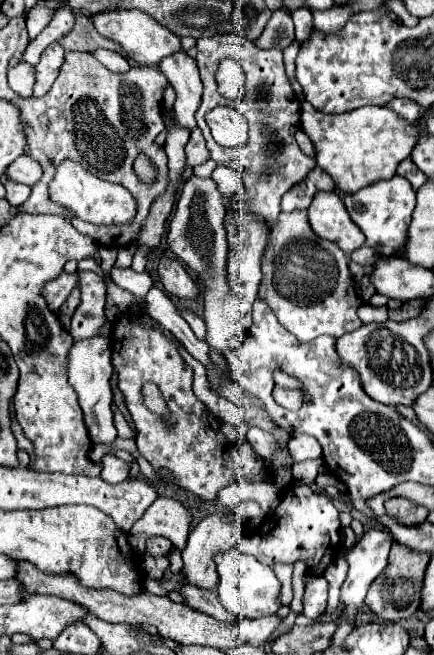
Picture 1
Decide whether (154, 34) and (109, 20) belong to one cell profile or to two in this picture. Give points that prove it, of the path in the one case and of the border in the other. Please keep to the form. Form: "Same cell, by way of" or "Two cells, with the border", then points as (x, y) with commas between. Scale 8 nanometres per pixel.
Same cell, by way of (132, 25)

